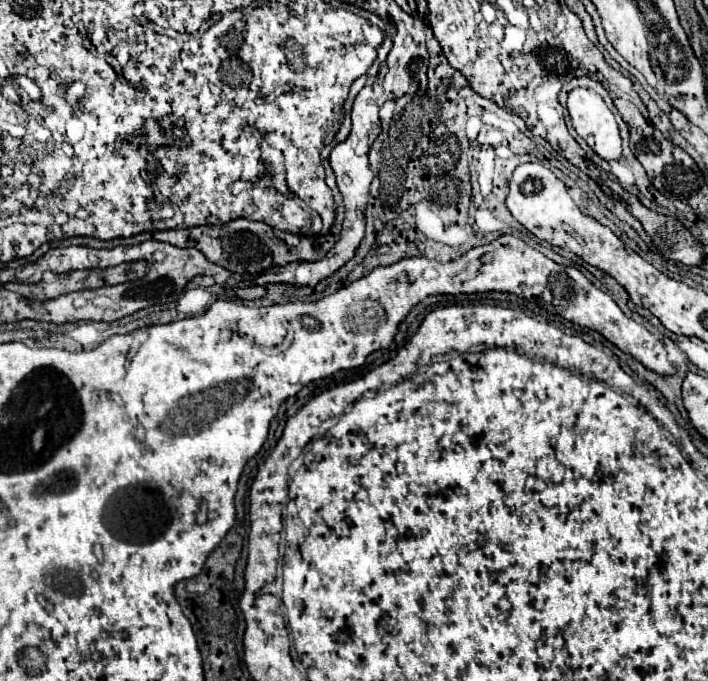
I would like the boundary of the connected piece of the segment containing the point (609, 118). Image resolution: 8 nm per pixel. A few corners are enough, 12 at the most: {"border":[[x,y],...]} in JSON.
{"border":[[573,89],[575,131],[601,159],[621,157],[615,115],[597,93]]}

